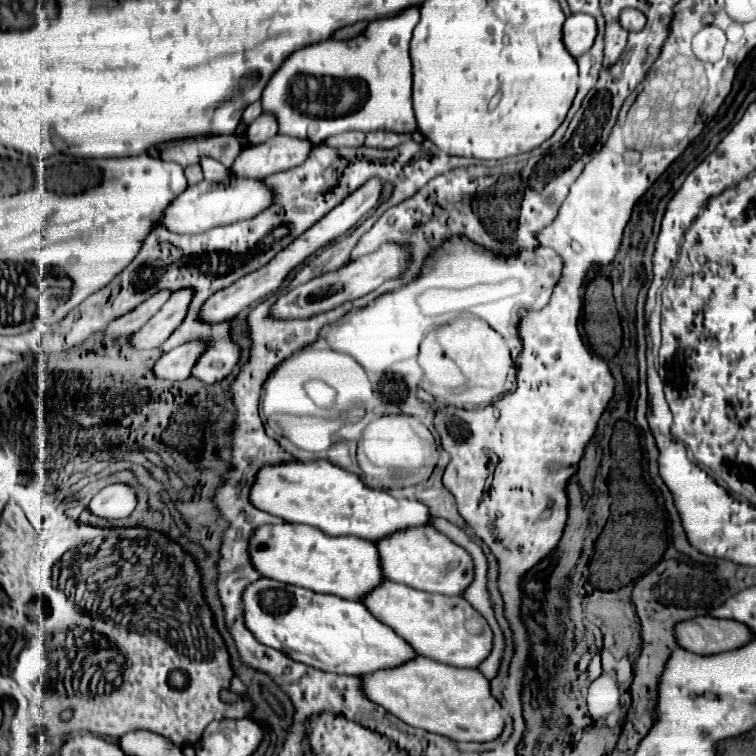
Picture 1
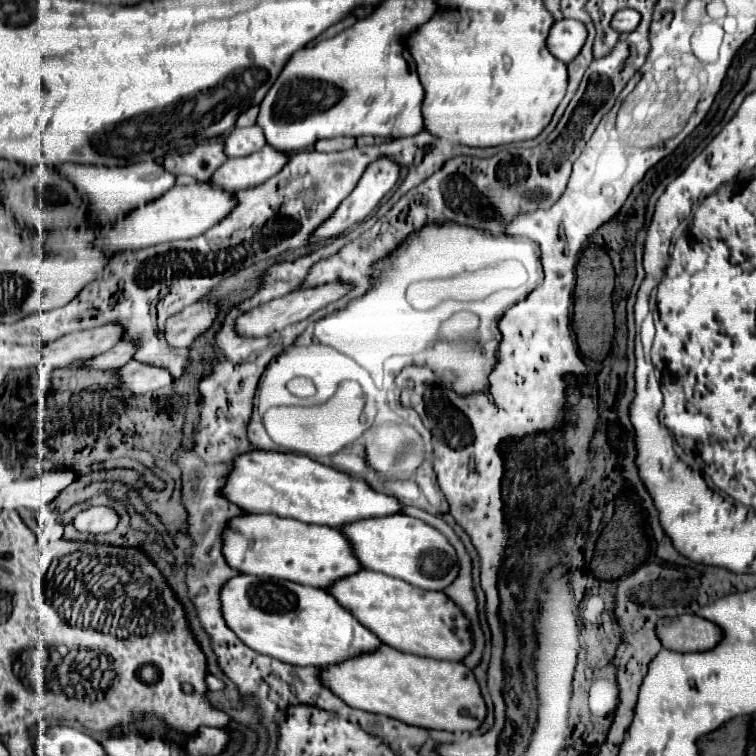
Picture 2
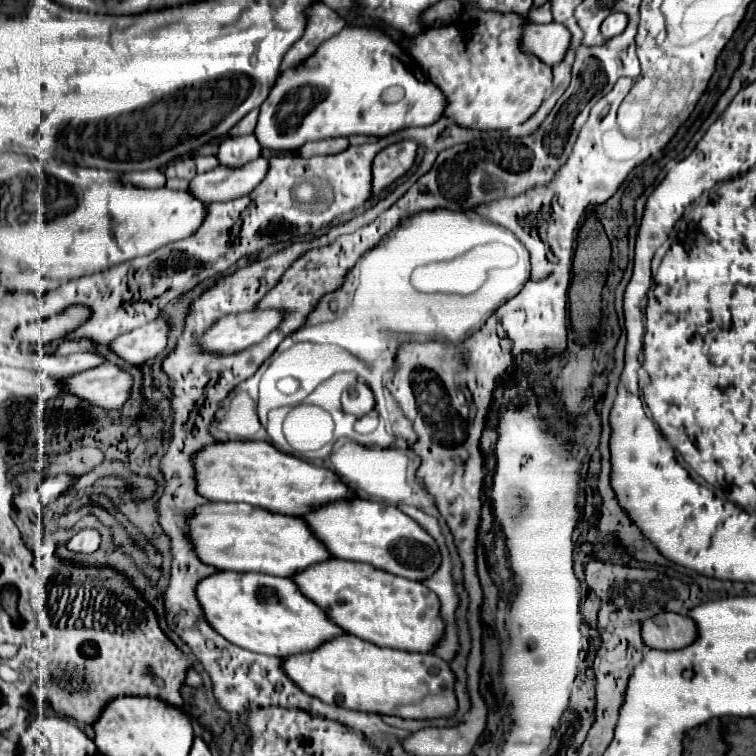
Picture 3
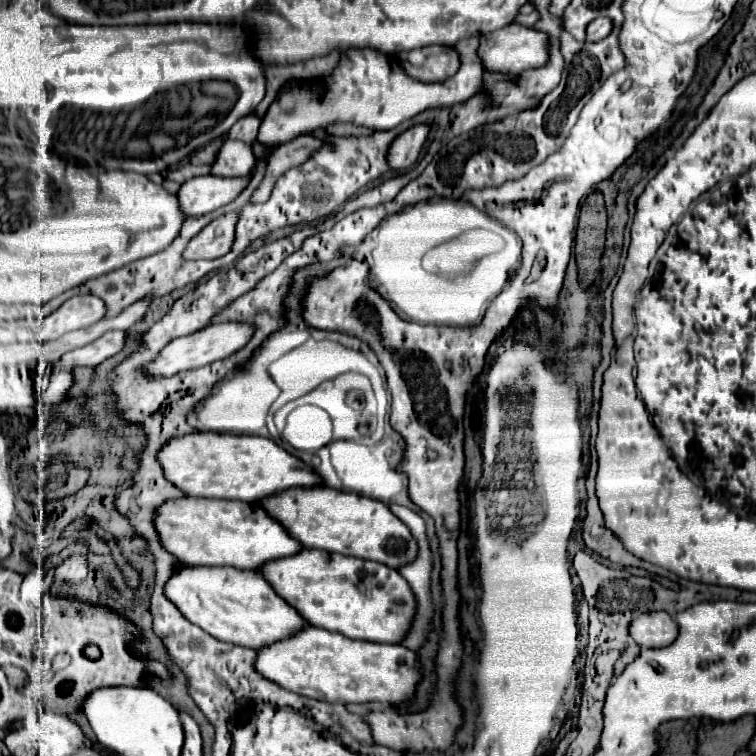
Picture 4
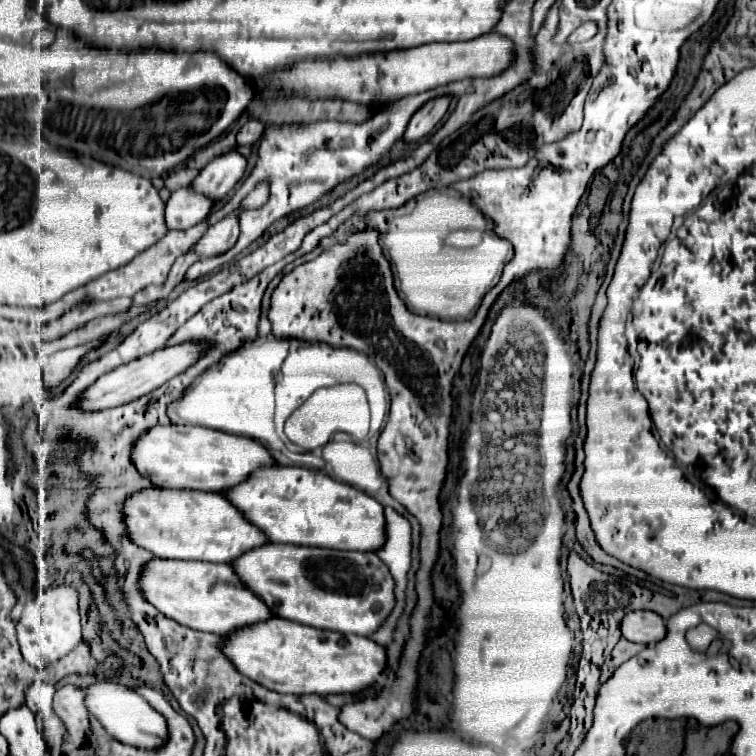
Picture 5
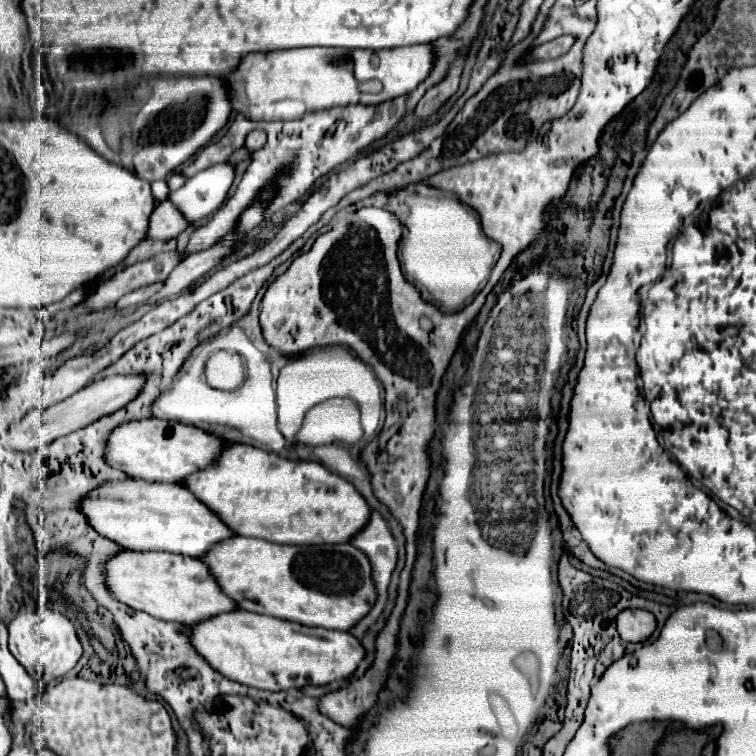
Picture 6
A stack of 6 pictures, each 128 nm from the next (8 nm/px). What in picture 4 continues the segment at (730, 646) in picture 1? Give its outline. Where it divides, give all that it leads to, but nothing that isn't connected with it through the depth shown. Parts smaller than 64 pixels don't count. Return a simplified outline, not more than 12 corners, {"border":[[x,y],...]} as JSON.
{"border":[[668,612],[632,620],[630,636],[640,648],[666,648],[678,628]]}

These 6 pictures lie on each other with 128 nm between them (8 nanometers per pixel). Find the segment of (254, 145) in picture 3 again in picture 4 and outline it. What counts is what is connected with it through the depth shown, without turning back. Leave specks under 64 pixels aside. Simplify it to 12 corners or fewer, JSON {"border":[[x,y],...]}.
{"border":[[226,140],[216,176],[244,176],[256,164],[252,146]]}

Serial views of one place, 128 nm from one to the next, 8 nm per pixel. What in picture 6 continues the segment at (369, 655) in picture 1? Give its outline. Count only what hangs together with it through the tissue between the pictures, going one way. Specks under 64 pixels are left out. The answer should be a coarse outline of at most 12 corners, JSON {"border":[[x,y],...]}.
{"border":[[124,550],[110,592],[154,618],[200,624],[238,604],[200,558]]}

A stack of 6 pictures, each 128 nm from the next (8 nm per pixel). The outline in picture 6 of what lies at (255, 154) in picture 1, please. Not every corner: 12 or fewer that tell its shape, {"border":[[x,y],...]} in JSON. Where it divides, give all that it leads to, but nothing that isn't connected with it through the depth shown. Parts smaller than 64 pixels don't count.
{"border":[[166,198],[150,216],[148,238],[170,240],[190,224]]}

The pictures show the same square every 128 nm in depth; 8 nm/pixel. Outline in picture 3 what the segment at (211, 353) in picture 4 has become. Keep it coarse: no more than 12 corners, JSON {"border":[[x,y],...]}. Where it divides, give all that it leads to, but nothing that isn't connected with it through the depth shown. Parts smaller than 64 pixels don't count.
{"border":[[274,308],[228,314],[200,342],[238,352],[262,342],[284,320]]}

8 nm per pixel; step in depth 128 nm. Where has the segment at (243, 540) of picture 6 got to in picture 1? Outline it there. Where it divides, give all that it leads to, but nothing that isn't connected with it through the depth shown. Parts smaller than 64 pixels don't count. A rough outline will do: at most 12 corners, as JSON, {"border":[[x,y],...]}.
{"border":[[388,580],[364,598],[420,656],[478,668],[488,622],[460,596]]}

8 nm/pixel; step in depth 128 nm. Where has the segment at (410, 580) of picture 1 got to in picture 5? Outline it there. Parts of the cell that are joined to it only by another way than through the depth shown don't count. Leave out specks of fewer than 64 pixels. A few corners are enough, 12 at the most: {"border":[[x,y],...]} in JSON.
{"border":[[306,468],[224,496],[272,542],[378,552],[384,508]]}

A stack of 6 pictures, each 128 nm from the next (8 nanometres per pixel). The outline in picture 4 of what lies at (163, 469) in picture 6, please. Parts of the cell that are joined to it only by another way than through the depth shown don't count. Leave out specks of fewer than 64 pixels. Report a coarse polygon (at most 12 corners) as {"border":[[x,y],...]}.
{"border":[[198,432],[158,454],[188,496],[260,504],[324,478],[264,436]]}

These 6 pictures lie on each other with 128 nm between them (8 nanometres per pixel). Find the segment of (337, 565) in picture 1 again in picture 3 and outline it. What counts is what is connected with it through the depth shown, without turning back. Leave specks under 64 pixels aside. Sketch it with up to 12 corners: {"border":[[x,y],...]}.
{"border":[[206,504],[188,522],[218,570],[292,578],[332,558],[306,520]]}

